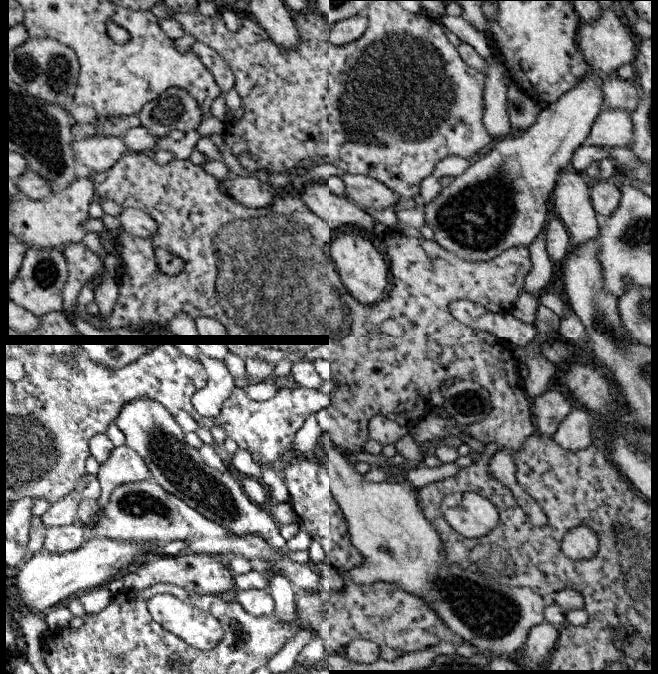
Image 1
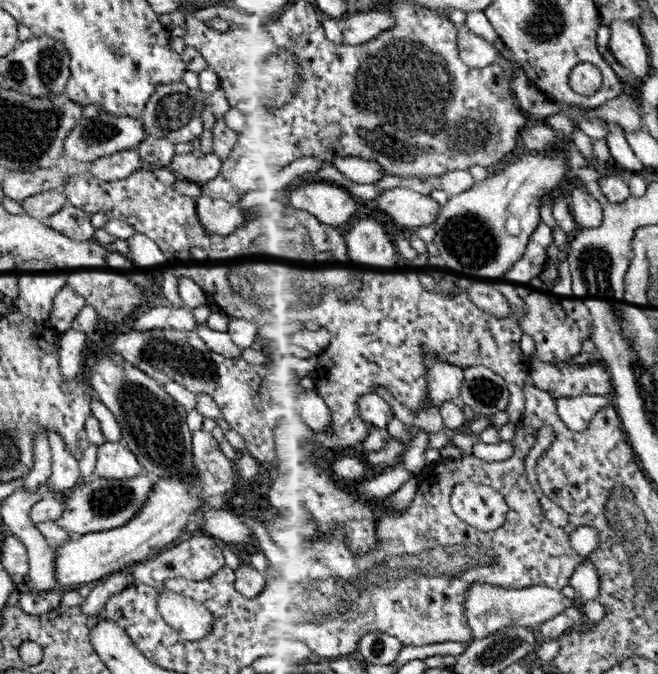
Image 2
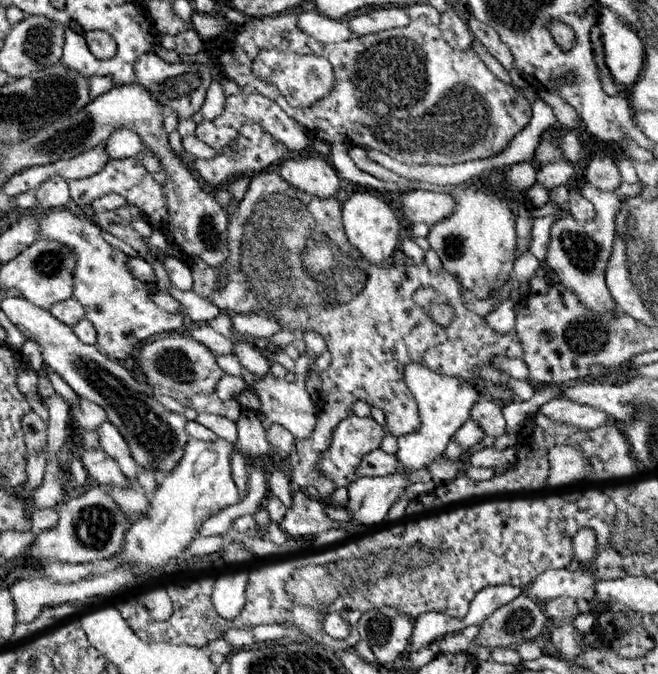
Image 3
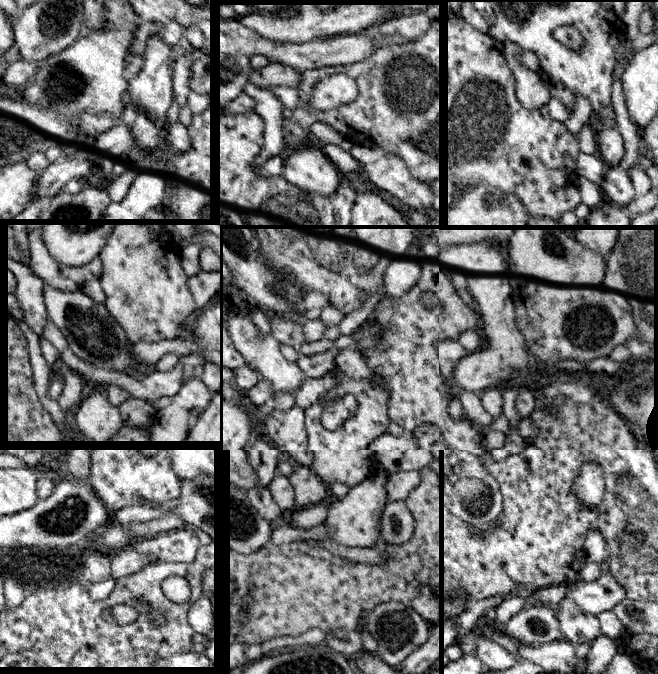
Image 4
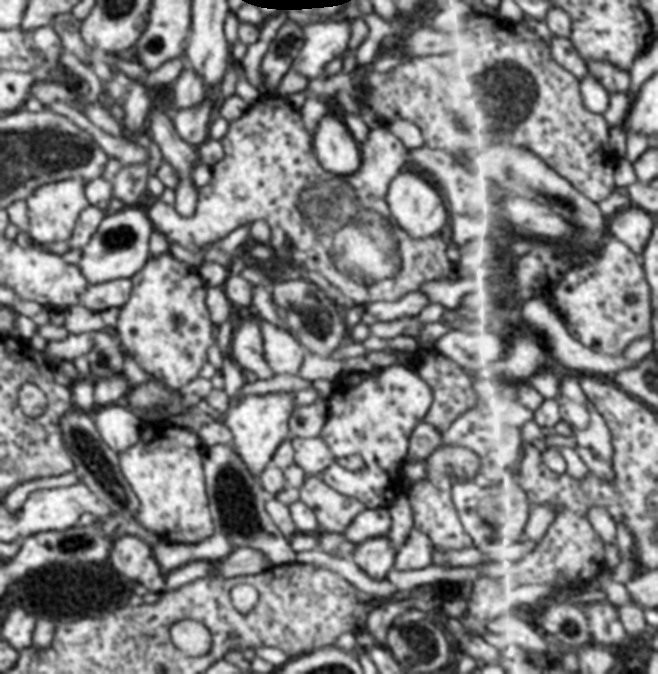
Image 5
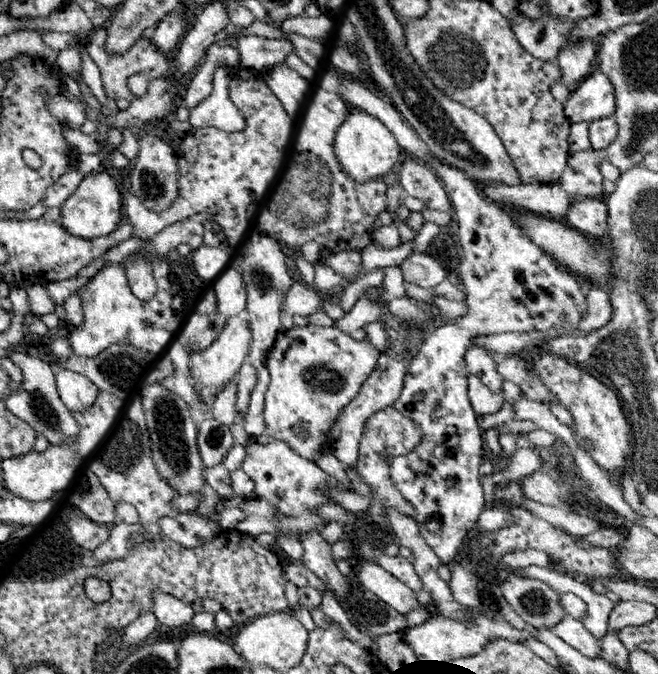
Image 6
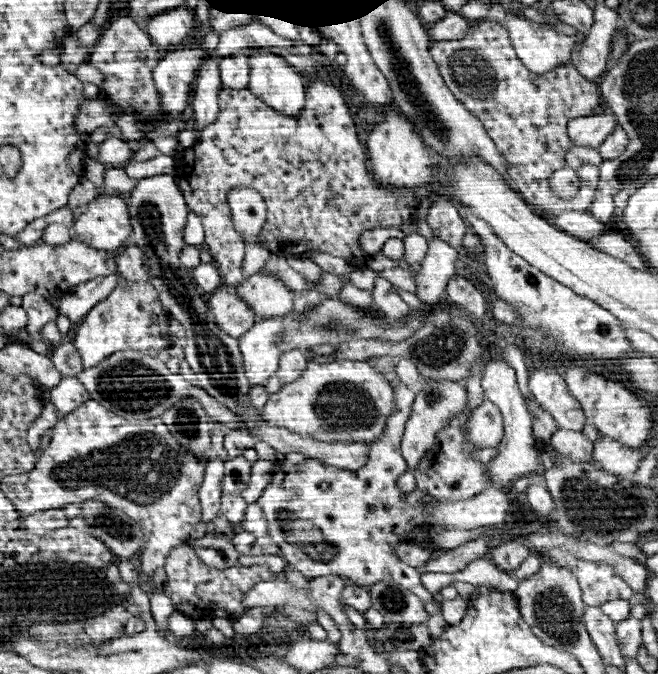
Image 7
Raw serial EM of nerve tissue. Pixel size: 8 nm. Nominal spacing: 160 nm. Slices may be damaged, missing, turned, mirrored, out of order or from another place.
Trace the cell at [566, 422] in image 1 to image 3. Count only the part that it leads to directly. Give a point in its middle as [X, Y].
[565, 412]

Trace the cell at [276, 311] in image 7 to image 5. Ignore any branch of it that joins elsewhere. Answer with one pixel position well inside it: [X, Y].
[283, 354]

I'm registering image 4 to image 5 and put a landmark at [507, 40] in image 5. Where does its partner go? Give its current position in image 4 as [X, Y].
[481, 45]

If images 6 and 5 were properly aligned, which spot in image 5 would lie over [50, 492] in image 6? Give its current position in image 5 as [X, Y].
[80, 518]

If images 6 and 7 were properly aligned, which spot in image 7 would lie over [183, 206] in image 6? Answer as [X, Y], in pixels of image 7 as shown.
[180, 223]

